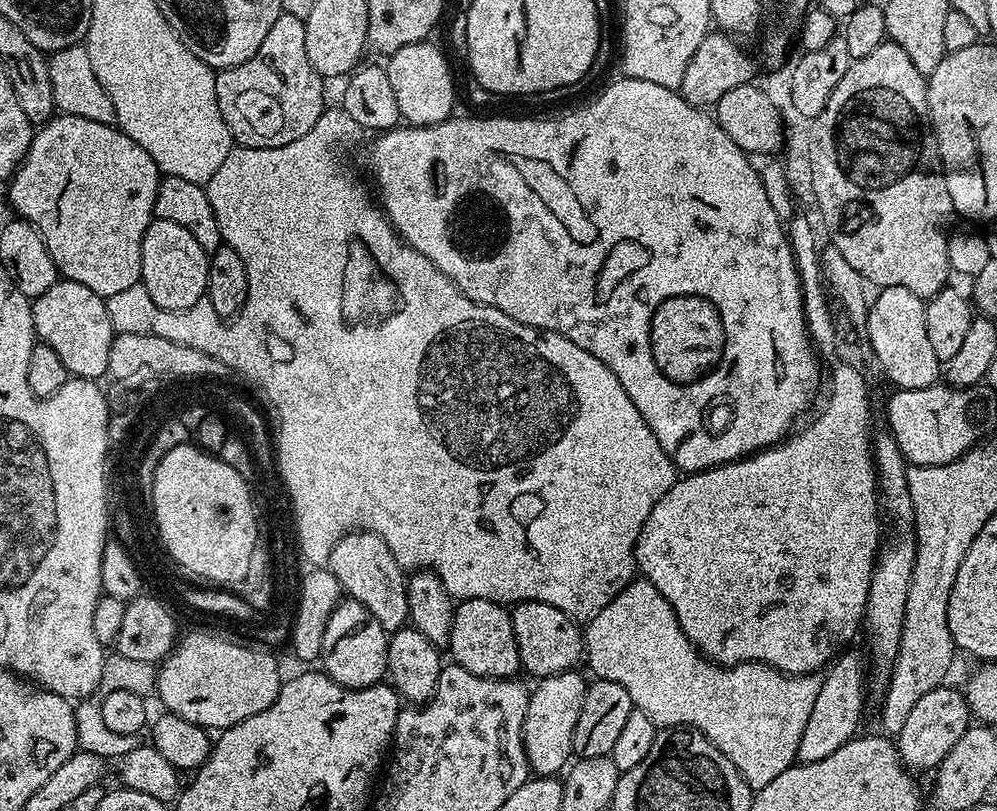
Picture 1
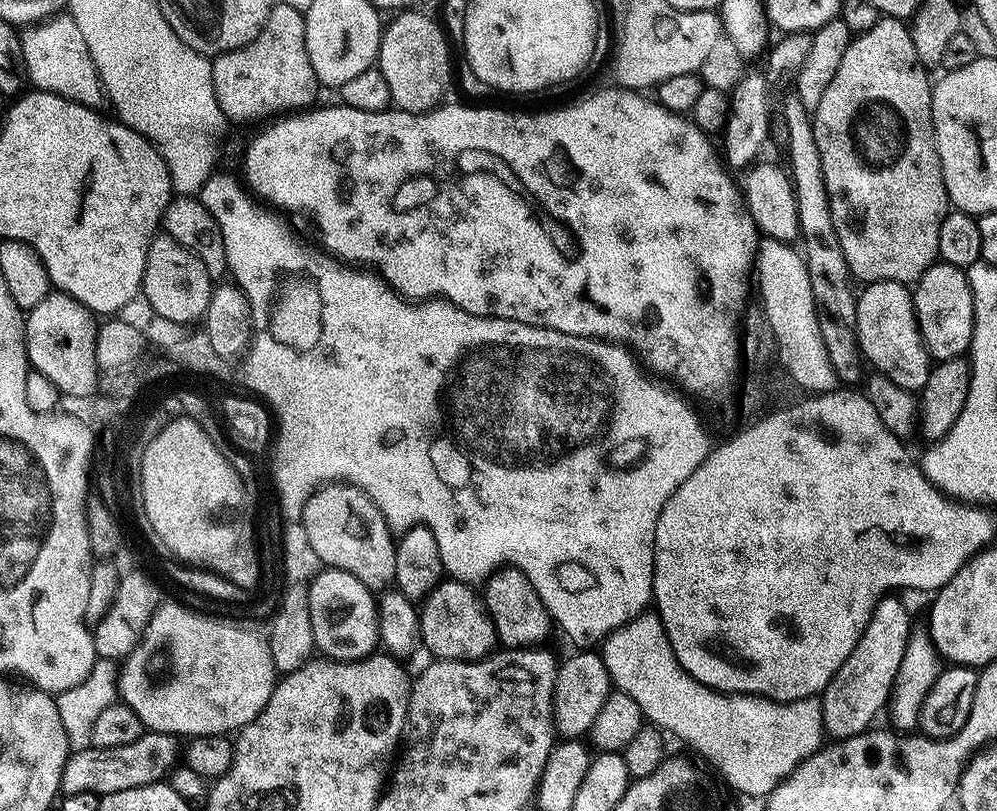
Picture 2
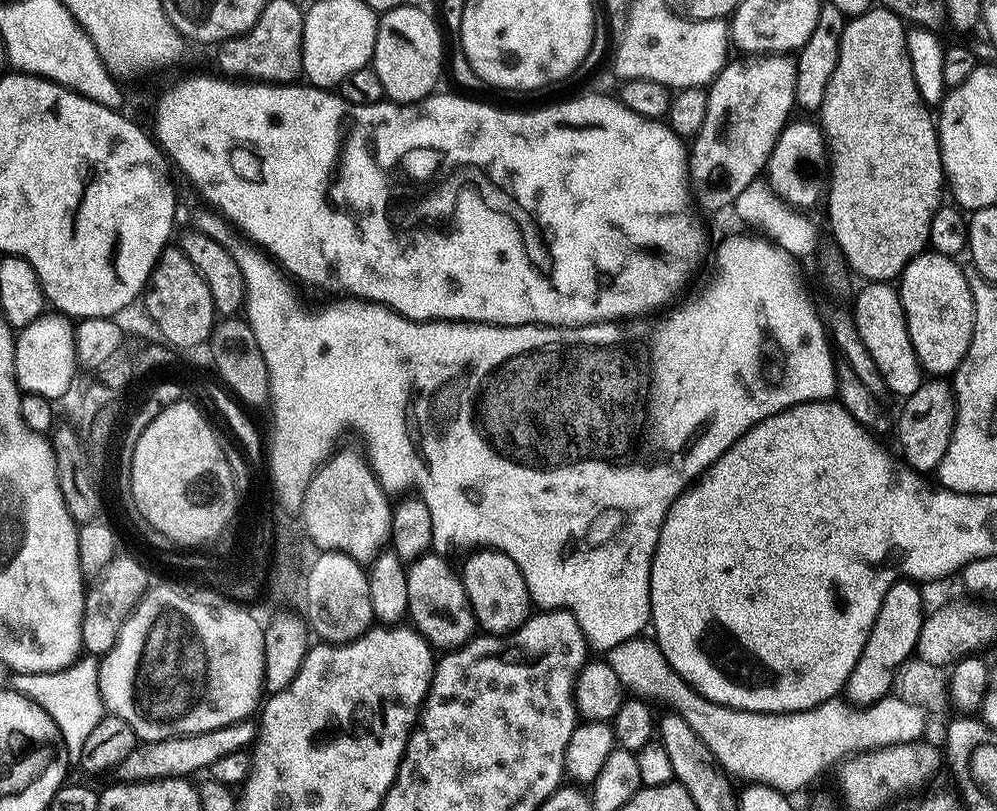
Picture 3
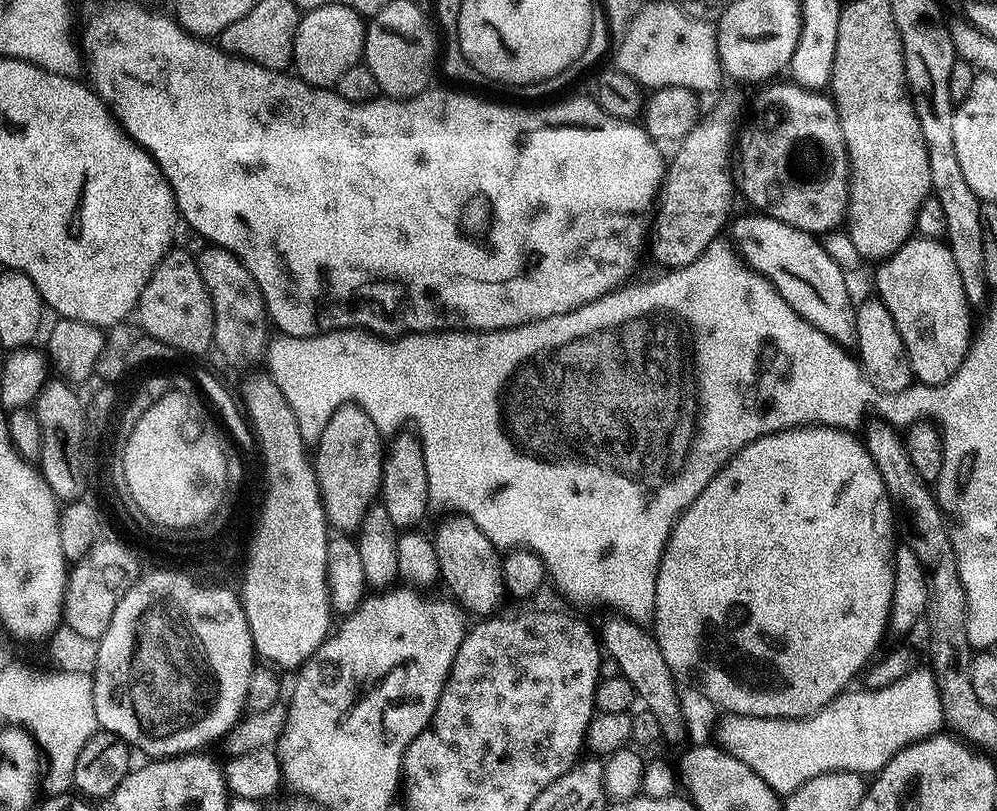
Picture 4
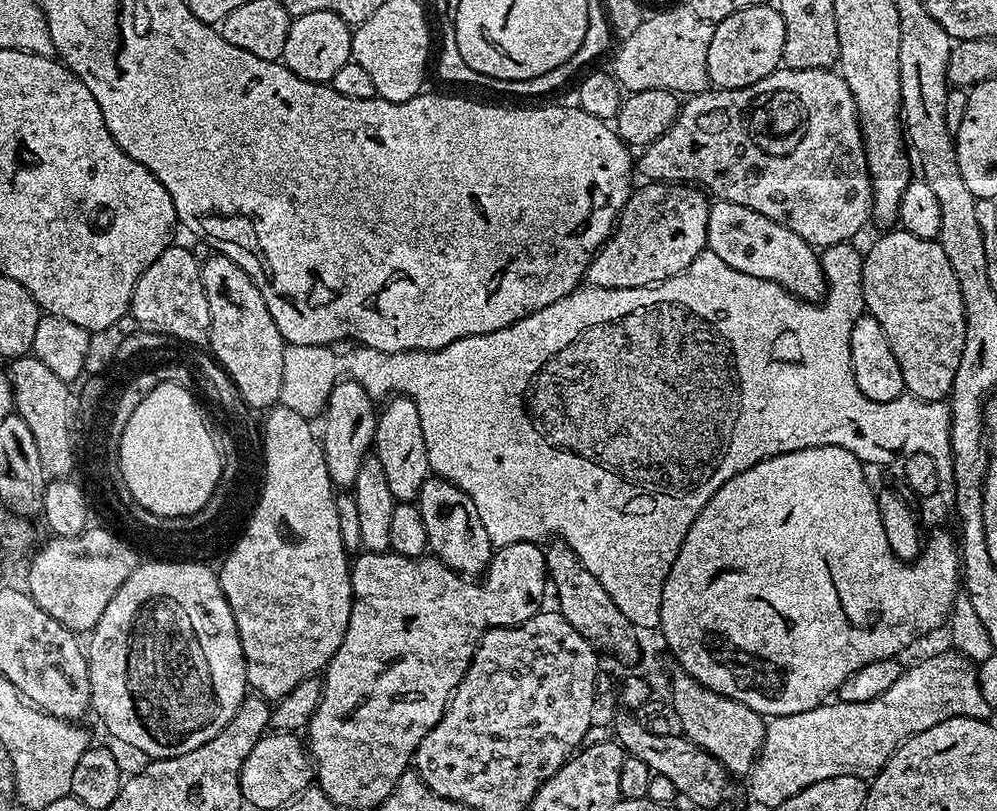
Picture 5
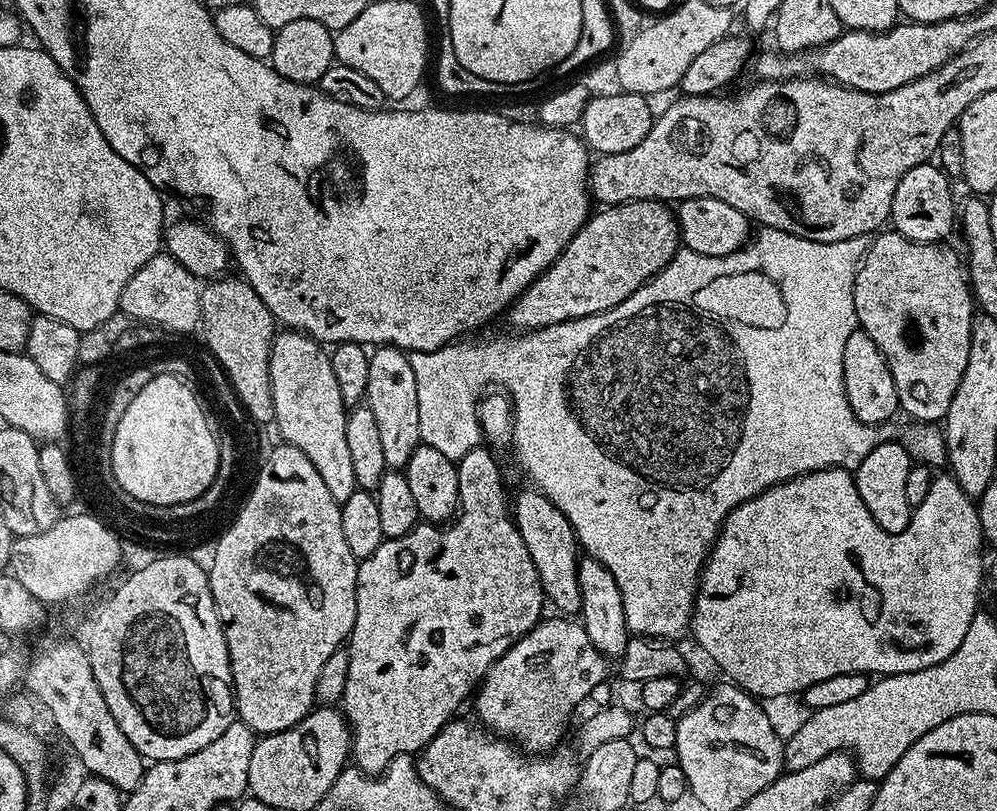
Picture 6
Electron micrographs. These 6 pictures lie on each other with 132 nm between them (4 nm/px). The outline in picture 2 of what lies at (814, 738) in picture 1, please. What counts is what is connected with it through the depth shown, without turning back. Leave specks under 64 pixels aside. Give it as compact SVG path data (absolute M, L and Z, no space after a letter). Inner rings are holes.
M889 594L876 603L870 614L870 622L866 622L866 630L862 630L862 638L850 650L850 658L842 662L838 674L828 683L822 693L820 709L824 715L824 731L833 741L845 740L856 736L860 732L867 732L873 727L872 719L885 711L886 705L892 695L892 684L896 680L898 666L902 662L902 654L908 641L908 634L914 624L908 618L908 612L900 600L895 600L895 595Z

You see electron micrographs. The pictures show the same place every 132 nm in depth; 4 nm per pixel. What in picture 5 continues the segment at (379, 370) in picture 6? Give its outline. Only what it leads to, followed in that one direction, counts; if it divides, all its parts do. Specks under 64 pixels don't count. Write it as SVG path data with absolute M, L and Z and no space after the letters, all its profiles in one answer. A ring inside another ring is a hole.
M393 396L385 408L379 409L376 417L376 439L374 455L382 462L382 474L386 474L386 483L390 494L397 502L412 502L419 497L422 482L430 478L426 442L422 438L422 418L418 418L418 406L409 396Z

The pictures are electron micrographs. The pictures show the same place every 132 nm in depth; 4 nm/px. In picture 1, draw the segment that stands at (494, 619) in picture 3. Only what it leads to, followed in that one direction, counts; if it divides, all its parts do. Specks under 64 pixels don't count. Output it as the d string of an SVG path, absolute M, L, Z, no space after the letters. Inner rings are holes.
M521 600L519 604L511 609L511 614L514 638L518 642L520 667L525 673L528 671L530 675L536 676L535 678L543 678L554 674L562 674L563 672L571 672L577 667L576 663L579 660L581 663L586 652L584 637L581 625L572 617L546 602L538 602L537 600Z

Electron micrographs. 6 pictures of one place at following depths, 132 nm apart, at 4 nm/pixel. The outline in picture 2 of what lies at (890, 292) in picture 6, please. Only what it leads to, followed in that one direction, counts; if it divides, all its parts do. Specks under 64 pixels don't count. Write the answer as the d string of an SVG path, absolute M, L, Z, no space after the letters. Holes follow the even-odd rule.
M943 262L931 264L914 285L912 305L924 344L933 361L953 360L955 356L964 356L971 349L976 319L974 298L965 269Z

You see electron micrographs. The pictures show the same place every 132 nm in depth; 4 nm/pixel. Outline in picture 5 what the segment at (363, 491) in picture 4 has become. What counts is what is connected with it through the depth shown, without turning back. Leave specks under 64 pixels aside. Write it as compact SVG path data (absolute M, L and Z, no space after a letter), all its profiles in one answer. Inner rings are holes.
M350 378L339 380L334 390L330 390L330 398L322 413L324 433L321 431L318 439L324 449L326 470L337 489L351 489L358 478L358 470L362 470L362 462L373 451L378 408L372 404L375 404L374 397L366 394L364 387Z

